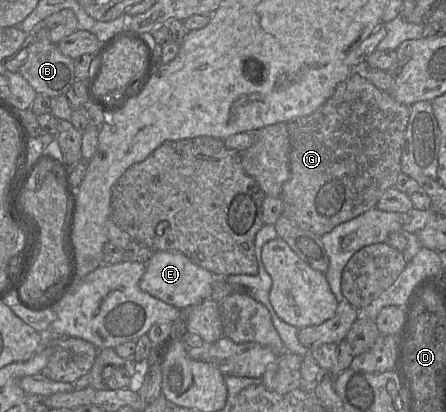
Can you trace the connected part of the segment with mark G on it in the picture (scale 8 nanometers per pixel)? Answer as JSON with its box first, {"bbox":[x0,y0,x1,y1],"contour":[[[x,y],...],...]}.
{"bbox":[281,70,410,236],"contour":[[[354,70],[347,79],[337,85],[334,93],[316,111],[309,115],[298,117],[287,122],[291,145],[290,174],[282,187],[281,192],[283,204],[282,215],[286,216],[299,228],[312,232],[318,236],[322,236],[332,231],[339,224],[352,220],[375,207],[383,193],[388,188],[394,187],[395,181],[401,173],[401,153],[409,116],[410,106],[399,103],[389,92],[380,90],[368,81],[360,73],[360,70]]]}

